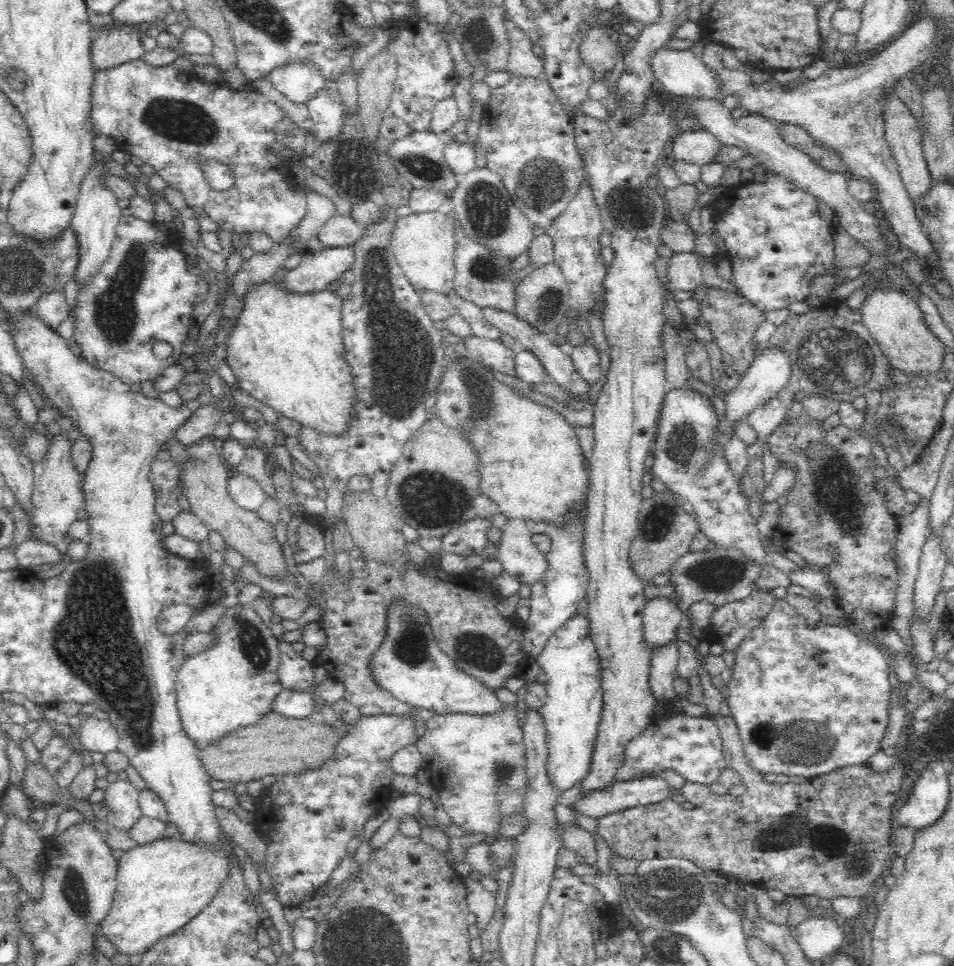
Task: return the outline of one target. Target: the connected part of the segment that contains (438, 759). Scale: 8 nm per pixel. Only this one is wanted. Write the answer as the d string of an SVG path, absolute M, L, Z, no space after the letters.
M508 704L508 710L498 714L496 716L476 716L476 715L436 715L430 714L427 717L426 732L422 738L416 740L419 752L421 753L422 759L424 760L424 769L428 772L433 786L438 790L440 804L448 814L452 822L461 826L461 828L467 833L484 833L487 836L487 840L494 839L497 834L495 832L495 826L498 821L504 816L510 813L524 811L525 798L527 789L527 772L526 772L526 759L525 759L525 746L523 745L523 729L518 721L518 712L516 707Z

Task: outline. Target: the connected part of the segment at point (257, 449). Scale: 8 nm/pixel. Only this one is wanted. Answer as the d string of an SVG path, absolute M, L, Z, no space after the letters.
M257 443L246 444L245 457L242 462L236 466L236 473L246 478L251 478L256 481L267 494L267 498L276 499L276 490L272 483L271 476L266 474L266 453L262 451L262 448Z

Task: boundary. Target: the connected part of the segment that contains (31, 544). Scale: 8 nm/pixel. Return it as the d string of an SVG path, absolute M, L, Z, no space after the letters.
M35 538L18 544L14 549L14 555L18 557L18 567L30 570L35 570L41 564L56 564L65 557L58 548Z

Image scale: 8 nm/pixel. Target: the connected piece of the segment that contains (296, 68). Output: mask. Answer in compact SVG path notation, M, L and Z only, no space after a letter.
M286 64L272 71L268 80L278 90L281 97L288 98L294 104L310 102L321 89L329 85L321 72L307 64Z

